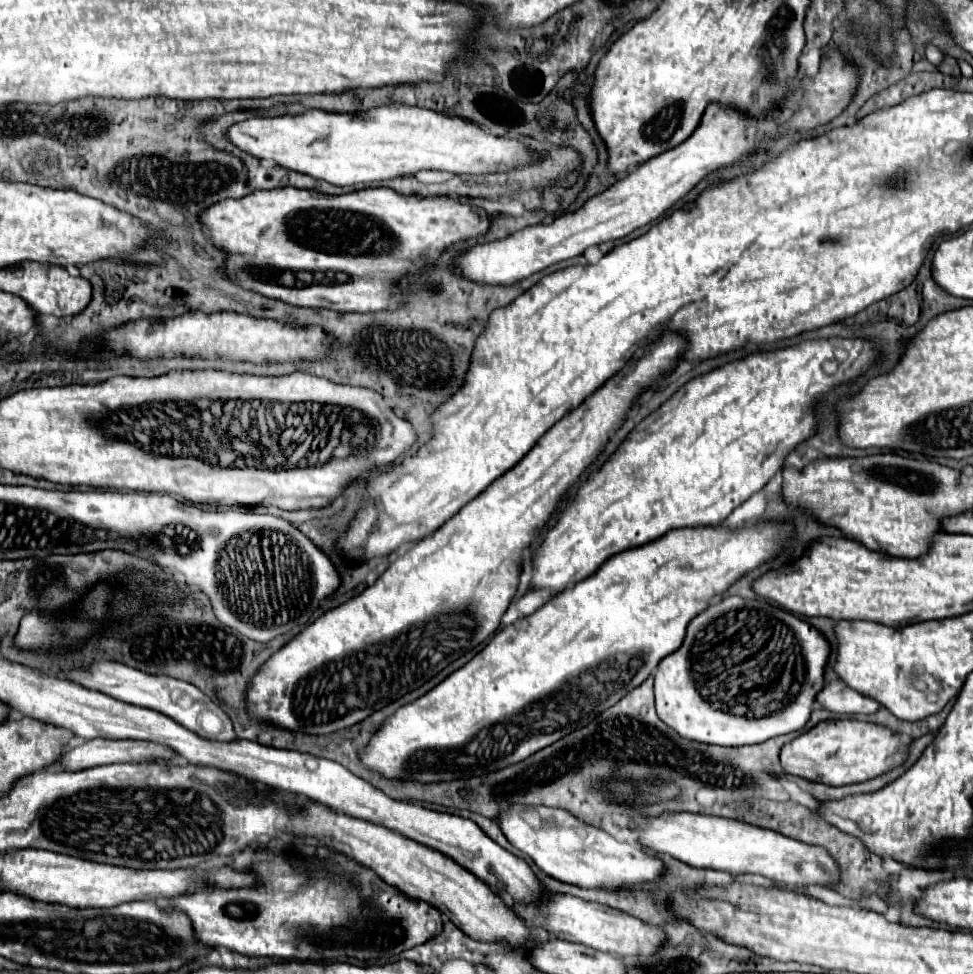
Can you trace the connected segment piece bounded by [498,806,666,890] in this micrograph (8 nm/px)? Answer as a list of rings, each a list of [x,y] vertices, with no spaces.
[[[510,806],[498,814],[502,834],[510,844],[528,854],[548,876],[580,888],[616,890],[626,884],[646,884],[664,876],[664,864],[646,854],[638,844],[618,842],[608,832],[594,828],[574,814],[548,806]]]

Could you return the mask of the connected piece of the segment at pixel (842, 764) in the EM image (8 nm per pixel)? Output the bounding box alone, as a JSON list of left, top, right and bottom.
[780,718,908,786]

